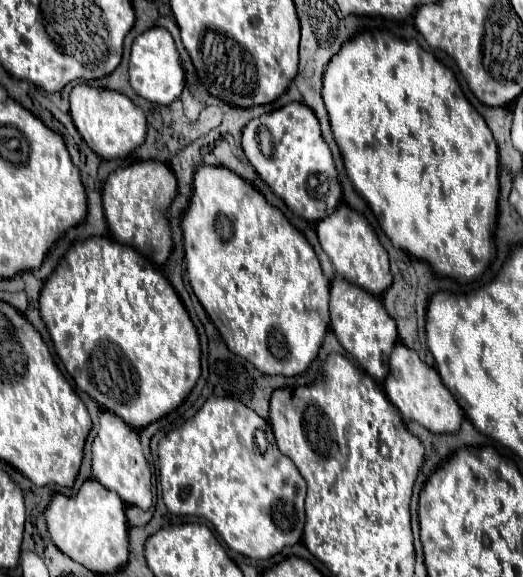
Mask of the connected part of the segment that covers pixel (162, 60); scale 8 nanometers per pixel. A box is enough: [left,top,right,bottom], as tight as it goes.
[129,27,185,105]

